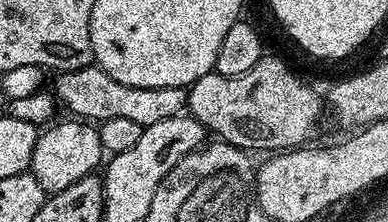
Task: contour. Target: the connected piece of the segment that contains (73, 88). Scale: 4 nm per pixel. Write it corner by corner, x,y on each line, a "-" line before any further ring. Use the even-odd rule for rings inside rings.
84,66
78,70
61,72
56,75
57,90
55,97
62,107
70,110
70,115
76,116
81,120
88,120
93,124
102,124
105,121
120,119
133,120
135,124
146,127
151,124
159,124
159,120
171,120
178,117
186,109
187,94
182,87
172,86
171,88
131,88
127,84
119,84
119,80
111,80
107,72
103,72
100,66

